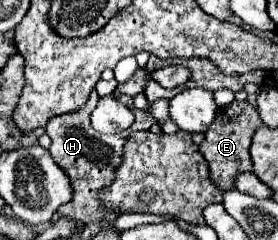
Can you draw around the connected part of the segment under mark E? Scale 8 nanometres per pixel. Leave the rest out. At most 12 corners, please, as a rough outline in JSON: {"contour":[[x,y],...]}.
{"contour":[[248,100],[218,110],[200,152],[222,190],[252,170],[262,126]]}

